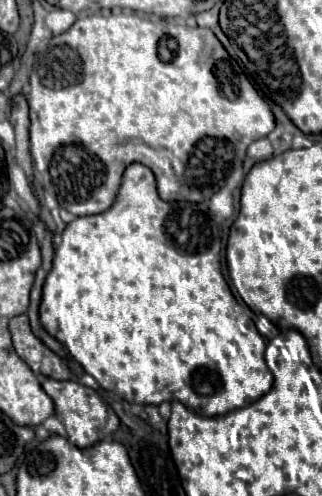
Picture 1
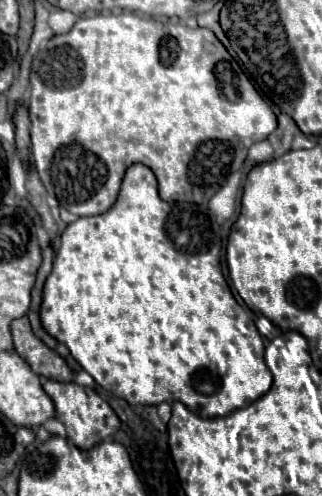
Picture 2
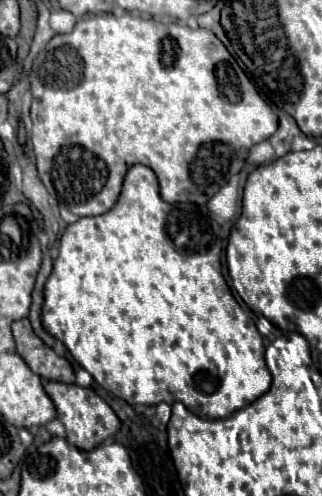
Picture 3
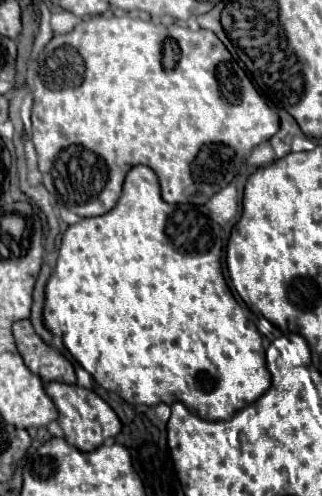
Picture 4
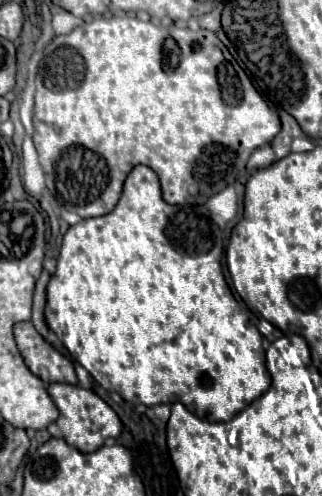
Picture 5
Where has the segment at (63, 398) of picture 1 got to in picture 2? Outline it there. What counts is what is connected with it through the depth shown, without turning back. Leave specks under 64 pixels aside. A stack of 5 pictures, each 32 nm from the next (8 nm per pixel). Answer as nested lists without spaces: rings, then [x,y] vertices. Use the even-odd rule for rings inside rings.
[[[46,380],[44,390],[56,406],[56,418],[66,426],[66,434],[68,434],[70,444],[74,444],[82,450],[88,450],[118,430],[120,422],[118,422],[114,410],[94,392],[94,388],[84,388],[84,386],[78,386],[76,382]]]

